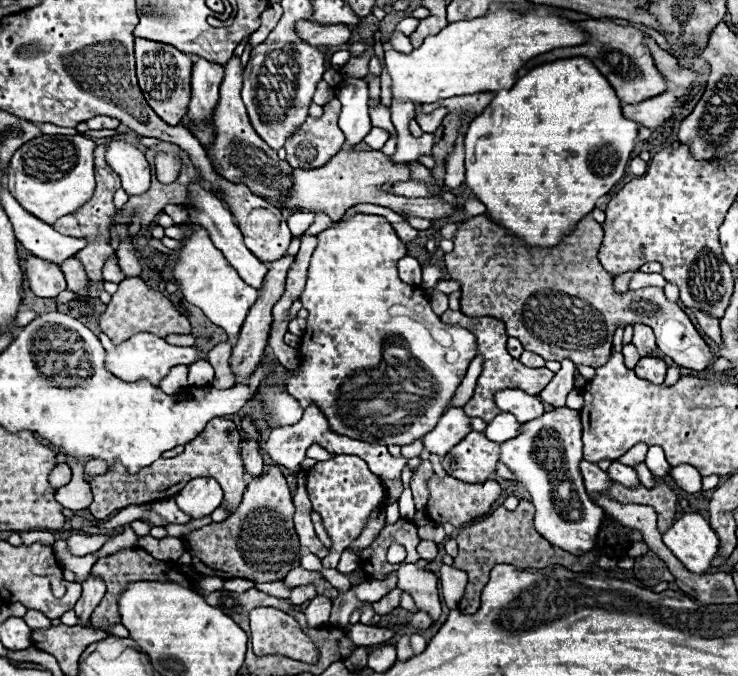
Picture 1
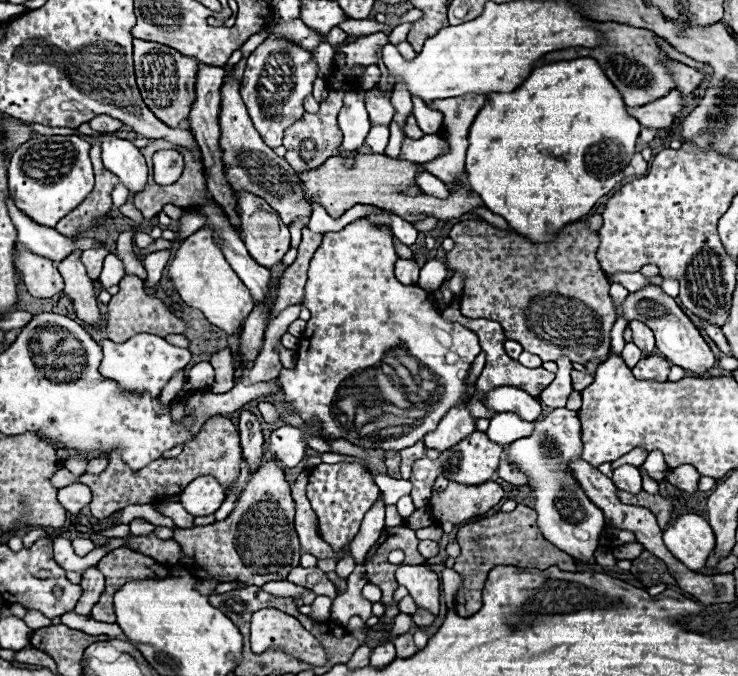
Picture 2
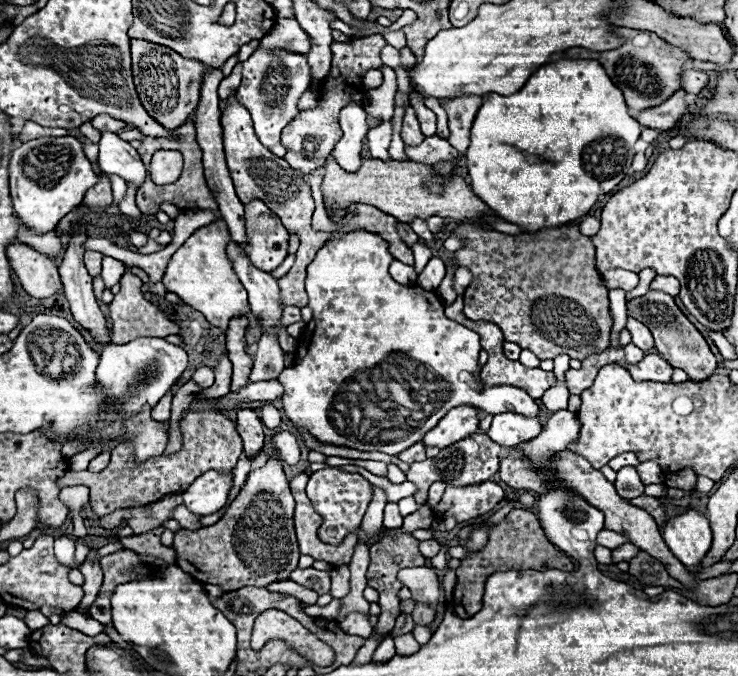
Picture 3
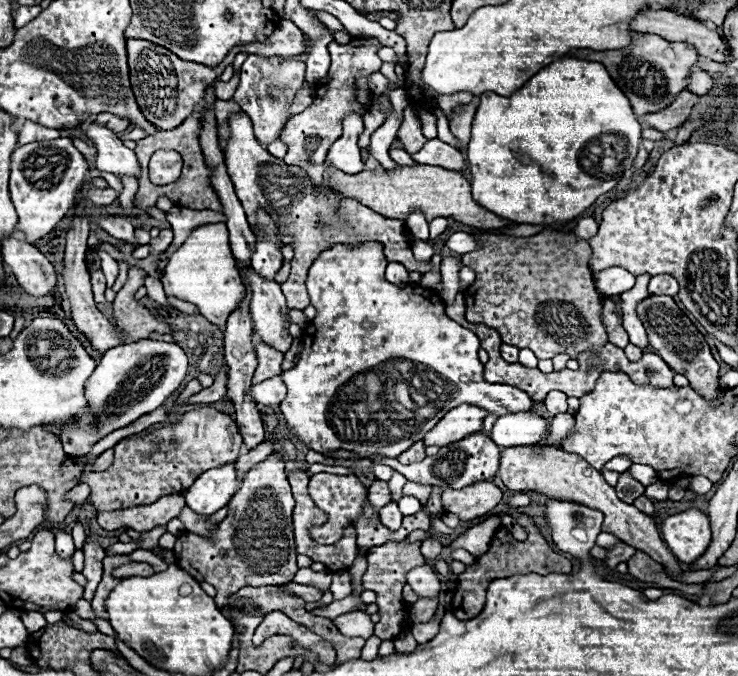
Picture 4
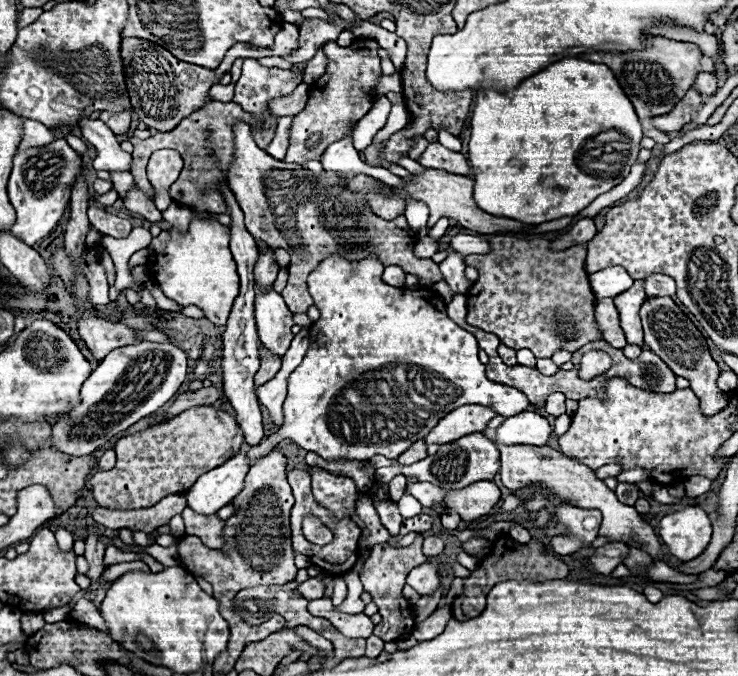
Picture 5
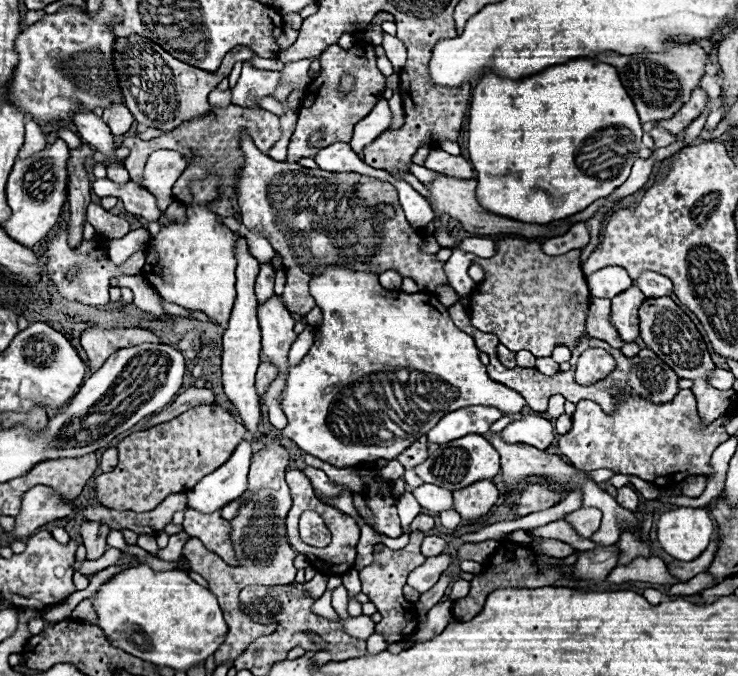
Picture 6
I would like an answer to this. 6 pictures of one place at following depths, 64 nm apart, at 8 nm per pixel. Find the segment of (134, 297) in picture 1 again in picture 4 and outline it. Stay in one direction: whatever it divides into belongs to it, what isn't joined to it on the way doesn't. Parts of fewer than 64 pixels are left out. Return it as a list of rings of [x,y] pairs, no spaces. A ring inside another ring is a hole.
[[[130,268],[126,284],[112,302],[114,324],[116,328],[120,328],[122,342],[136,342],[140,338],[148,338],[152,332],[156,334],[172,332],[172,328],[166,322],[160,322],[144,304],[134,300],[136,290],[144,284],[144,276],[146,272],[142,268]]]

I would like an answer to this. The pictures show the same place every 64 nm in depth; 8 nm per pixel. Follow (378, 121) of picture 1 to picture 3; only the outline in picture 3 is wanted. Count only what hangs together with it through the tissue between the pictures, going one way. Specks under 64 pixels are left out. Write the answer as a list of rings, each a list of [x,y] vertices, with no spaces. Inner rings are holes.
[[[382,66],[382,74],[384,74],[384,82],[382,86],[366,92],[364,96],[364,108],[366,112],[380,120],[380,122],[388,122],[394,116],[394,94],[396,94],[396,74],[392,68]]]

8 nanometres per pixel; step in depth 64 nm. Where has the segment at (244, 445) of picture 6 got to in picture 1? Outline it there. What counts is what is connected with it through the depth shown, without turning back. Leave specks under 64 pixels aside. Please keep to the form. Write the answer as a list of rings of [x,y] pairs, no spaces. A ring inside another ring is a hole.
[[[200,476],[190,480],[176,496],[178,508],[190,518],[210,516],[223,500],[223,490],[213,478]]]

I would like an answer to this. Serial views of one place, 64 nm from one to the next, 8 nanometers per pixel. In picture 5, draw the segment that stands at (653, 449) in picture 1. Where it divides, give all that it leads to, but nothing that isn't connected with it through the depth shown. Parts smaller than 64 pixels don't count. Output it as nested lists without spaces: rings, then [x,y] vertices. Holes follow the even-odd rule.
[[[634,468],[634,470],[624,470],[618,474],[618,482],[648,482],[652,480],[650,474],[642,468]]]

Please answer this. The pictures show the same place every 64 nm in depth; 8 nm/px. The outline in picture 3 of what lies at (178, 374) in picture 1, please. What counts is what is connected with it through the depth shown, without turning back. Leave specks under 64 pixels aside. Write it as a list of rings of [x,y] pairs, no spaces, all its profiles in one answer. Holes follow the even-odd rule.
[[[176,384],[172,386],[172,390],[168,390],[168,392],[160,398],[160,402],[154,406],[154,410],[152,410],[152,418],[154,418],[154,420],[168,420],[168,418],[170,418],[170,402],[172,402],[172,396],[174,396],[174,388],[176,388]]]

